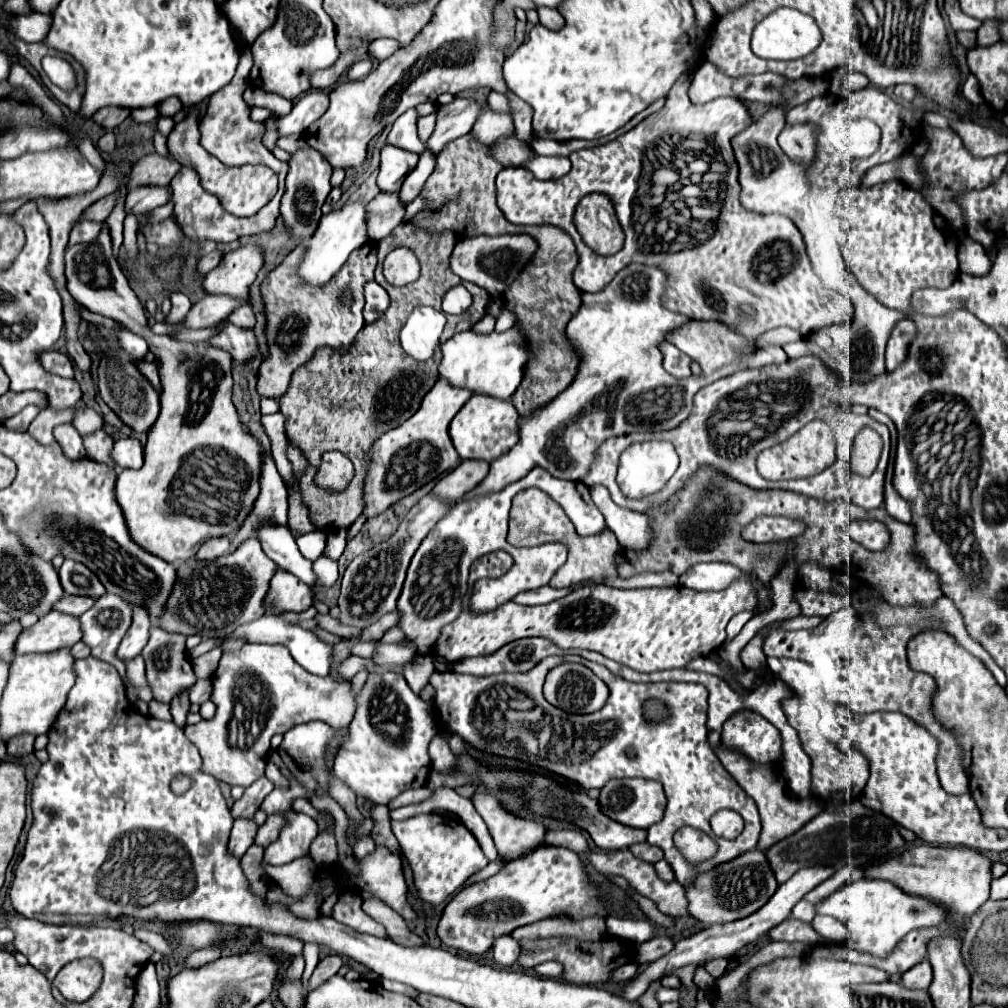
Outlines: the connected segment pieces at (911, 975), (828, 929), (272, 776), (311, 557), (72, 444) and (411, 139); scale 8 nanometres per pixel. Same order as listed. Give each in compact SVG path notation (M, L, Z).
M924 959L922 963L918 963L910 971L906 971L904 979L902 979L902 985L906 989L928 989L930 983L932 983L932 969L930 969L928 959Z
M816 915L812 921L812 927L826 939L832 941L846 941L848 939L848 927L844 923L840 923L834 917L828 915Z
M267 763L265 768L265 776L274 784L275 788L288 788L289 781L283 778L278 767L273 763Z
M310 531L310 533L304 533L296 543L300 547L300 553L304 557L308 557L308 561L316 561L316 557L320 557L326 547L326 533Z
M62 423L54 429L54 437L60 443L60 447L64 449L64 453L70 459L80 459L86 455L84 445L82 445L82 437L78 435L78 431L70 425L70 423Z
M408 109L406 113L402 113L396 119L396 123L394 123L394 127L388 135L388 143L394 145L394 147L400 147L400 149L406 149L410 153L422 155L424 153L424 143L418 137L416 121L418 121L416 109Z

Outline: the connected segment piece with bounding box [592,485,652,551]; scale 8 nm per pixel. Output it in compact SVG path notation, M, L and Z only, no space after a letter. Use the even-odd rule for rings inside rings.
M600 485L592 487L592 501L600 509L600 513L604 515L608 529L612 529L614 535L618 537L618 541L626 543L628 549L640 551L652 541L650 519L644 513L636 513L636 511L630 511L630 509L620 509L612 501L610 493Z

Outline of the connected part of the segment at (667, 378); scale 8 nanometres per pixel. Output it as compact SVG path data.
M632 263L626 265L604 291L582 293L580 311L566 325L566 341L582 359L574 381L544 409L524 419L518 443L508 453L494 459L488 477L462 499L500 491L528 475L534 467L544 467L558 479L582 479L592 463L596 447L608 437L632 431L674 429L690 415L692 397L704 383L676 379L662 367L658 345L666 339L664 335L668 331L688 321L688 317L662 307L660 297L664 293L664 281L666 275L658 267Z

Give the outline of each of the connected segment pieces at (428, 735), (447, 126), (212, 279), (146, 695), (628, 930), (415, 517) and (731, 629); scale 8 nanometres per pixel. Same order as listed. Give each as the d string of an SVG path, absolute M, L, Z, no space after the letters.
M370 673L364 687L360 689L360 697L356 697L356 713L348 727L348 741L340 747L334 763L334 773L352 787L358 797L366 797L374 803L386 805L390 799L398 797L404 789L418 781L418 787L428 781L430 775L430 757L428 743L438 733L436 723L432 719L432 705L422 701L408 683L402 673Z
M454 99L450 105L440 105L436 109L436 129L426 141L426 149L438 155L446 143L468 135L484 103L484 99Z
M238 247L224 255L220 265L212 269L202 283L204 293L220 293L244 301L248 297L248 287L254 283L256 273L262 267L262 253L258 247Z
M141 655L134 657L132 661L126 661L126 677L128 677L128 683L136 691L136 697L148 703L152 699L152 691L148 689L145 661Z
M608 917L606 927L608 927L608 935L620 937L632 943L644 943L646 939L652 939L656 935L656 927L648 919L628 921L628 919L618 919L618 917Z
M426 495L424 499L420 499L418 505L414 505L410 509L410 513L404 517L404 521L400 523L398 531L384 543L372 547L370 551L362 553L360 557L356 557L344 577L342 577L342 593L338 597L340 603L340 625L358 625L358 627L368 627L374 621L378 621L382 615L390 613L396 609L396 601L400 597L402 591L402 583L406 577L406 569L410 565L412 555L416 553L418 545L422 543L422 539L428 535L428 531L452 509L452 503L444 503L440 499L436 499L434 495Z
M742 611L742 613L738 613L738 615L734 615L732 619L730 619L730 623L728 623L728 639L734 639L740 631L742 631L742 627L746 625L746 621L750 621L750 617L752 617L752 611Z

